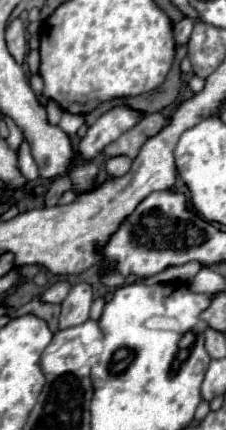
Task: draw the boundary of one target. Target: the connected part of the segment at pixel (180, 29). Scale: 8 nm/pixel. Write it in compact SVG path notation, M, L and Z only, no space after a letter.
M182 17L178 23L174 23L174 37L176 37L178 45L188 41L188 37L192 33L192 27L194 27L194 23L188 17Z

